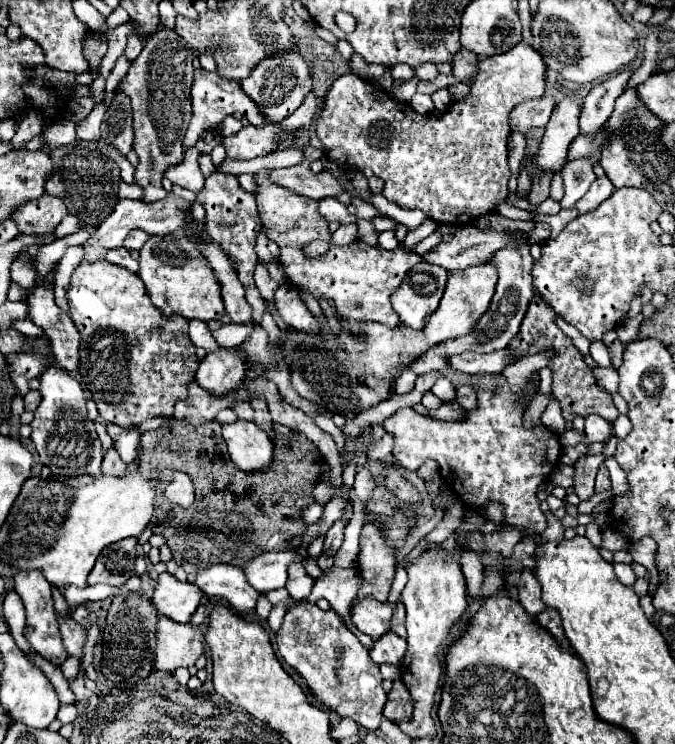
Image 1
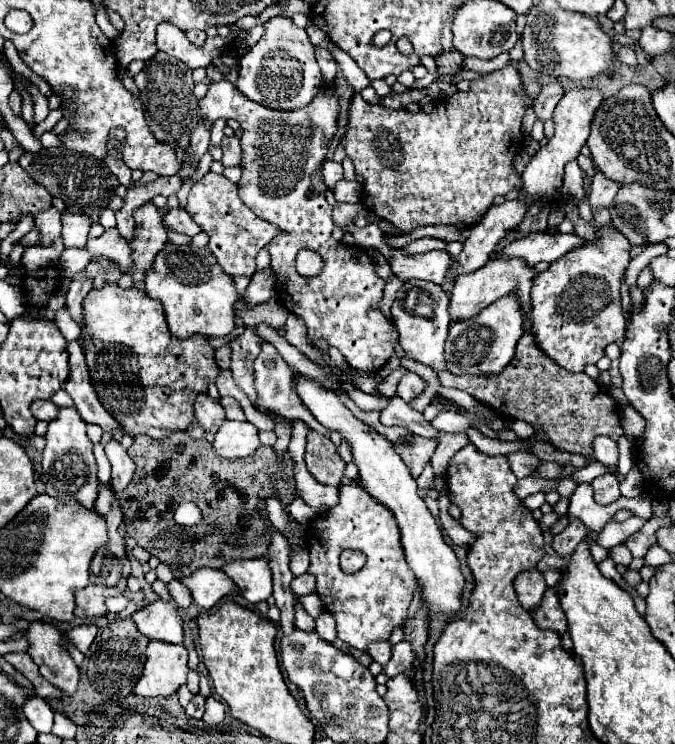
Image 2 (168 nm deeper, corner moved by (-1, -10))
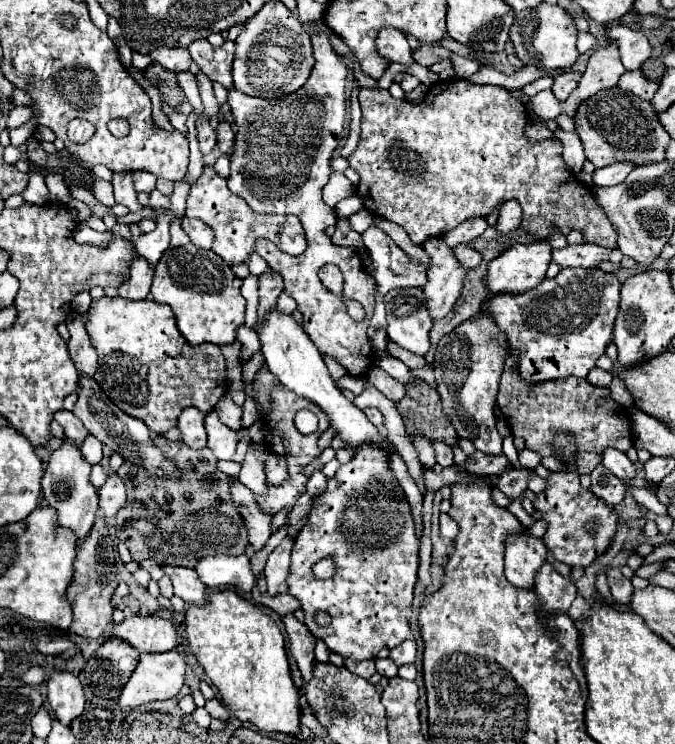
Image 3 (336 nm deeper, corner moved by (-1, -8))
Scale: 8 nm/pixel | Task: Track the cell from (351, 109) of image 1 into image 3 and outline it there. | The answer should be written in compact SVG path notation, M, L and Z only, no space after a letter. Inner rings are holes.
M457 78L457 80L449 80L449 82L437 82L429 88L427 96L423 102L419 104L413 104L413 102L407 102L407 100L395 100L389 96L387 90L381 90L381 88L373 88L373 90L365 90L361 88L359 92L359 104L361 104L361 138L359 138L359 144L357 144L357 150L349 156L349 164L351 168L359 174L359 186L357 186L357 196L363 200L363 206L373 212L375 216L381 216L381 218L387 218L399 226L403 226L411 238L411 242L415 244L423 244L429 236L437 236L437 234L443 234L455 226L459 226L461 222L469 220L469 218L475 218L475 216L487 216L497 204L505 202L505 200L519 200L521 208L523 208L523 218L520 227L531 234L535 234L537 238L545 240L553 228L561 230L563 234L567 234L569 230L579 230L583 232L585 236L585 242L599 242L603 248L617 248L617 236L615 236L615 228L611 226L611 222L607 220L605 212L599 208L593 192L583 186L573 172L569 172L569 168L565 166L563 158L561 158L561 146L553 140L543 140L541 144L535 144L531 146L523 134L523 128L527 124L527 110L521 102L517 102L505 88L501 86L479 86L479 84L471 84L467 82L465 78Z

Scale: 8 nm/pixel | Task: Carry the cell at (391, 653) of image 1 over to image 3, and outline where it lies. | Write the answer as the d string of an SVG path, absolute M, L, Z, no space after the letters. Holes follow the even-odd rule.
M405 640L403 644L399 644L397 648L391 650L389 658L397 664L397 666L403 666L403 664L411 664L415 662L415 642L413 640Z

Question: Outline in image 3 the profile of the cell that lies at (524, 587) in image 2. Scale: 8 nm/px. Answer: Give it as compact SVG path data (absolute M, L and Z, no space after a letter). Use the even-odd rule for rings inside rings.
M523 536L507 540L505 550L505 576L515 588L531 590L535 586L535 576L543 566L547 548L539 538Z

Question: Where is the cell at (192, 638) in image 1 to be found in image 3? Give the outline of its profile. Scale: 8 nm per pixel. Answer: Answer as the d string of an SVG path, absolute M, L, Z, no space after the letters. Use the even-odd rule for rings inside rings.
M175 648L167 652L159 652L159 654L143 652L135 672L131 674L129 682L123 686L123 692L119 696L119 706L133 708L133 706L141 706L153 700L169 700L177 696L179 690L183 688L183 678L185 678L185 654L183 652Z

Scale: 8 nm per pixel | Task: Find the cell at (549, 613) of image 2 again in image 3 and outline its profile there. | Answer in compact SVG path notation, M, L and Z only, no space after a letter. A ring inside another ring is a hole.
M543 564L535 578L535 596L541 600L541 610L549 614L567 612L577 596L577 588L571 580L559 576L549 564Z

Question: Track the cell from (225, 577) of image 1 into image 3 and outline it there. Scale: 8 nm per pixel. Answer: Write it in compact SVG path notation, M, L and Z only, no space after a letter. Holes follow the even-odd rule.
M163 566L165 574L171 578L175 594L187 604L207 604L207 586L199 580L197 572L181 566Z

